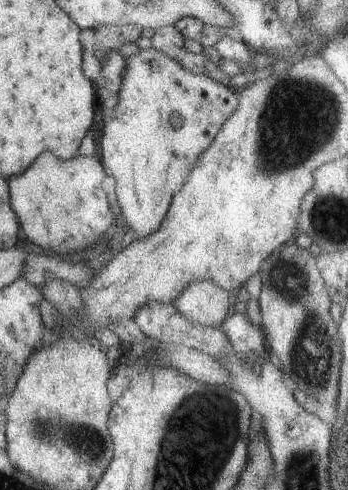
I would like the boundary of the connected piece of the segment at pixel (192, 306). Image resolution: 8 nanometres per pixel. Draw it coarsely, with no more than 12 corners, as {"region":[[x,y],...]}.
{"region":[[203,280],[173,303],[189,323],[220,328],[233,300]]}

